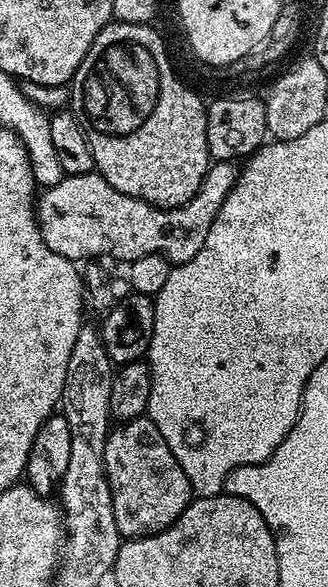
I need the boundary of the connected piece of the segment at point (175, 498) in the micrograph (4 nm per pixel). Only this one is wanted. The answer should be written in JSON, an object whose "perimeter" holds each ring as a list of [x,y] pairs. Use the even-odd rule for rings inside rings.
{"perimeter":[[[141,416],[115,426],[104,444],[104,471],[111,487],[114,519],[123,538],[160,533],[176,521],[194,494],[186,473],[176,461],[154,423]]]}

